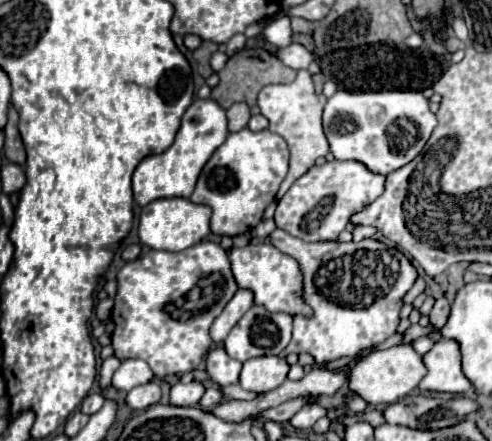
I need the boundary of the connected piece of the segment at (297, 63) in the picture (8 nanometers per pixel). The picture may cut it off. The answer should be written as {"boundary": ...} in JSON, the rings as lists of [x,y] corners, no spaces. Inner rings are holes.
{"boundary":[[[291,43],[291,45],[287,45],[287,47],[283,47],[279,53],[277,53],[277,57],[287,65],[287,67],[291,67],[291,69],[307,69],[309,67],[309,63],[313,61],[313,53],[309,53],[303,45],[299,45],[299,43]]]}

